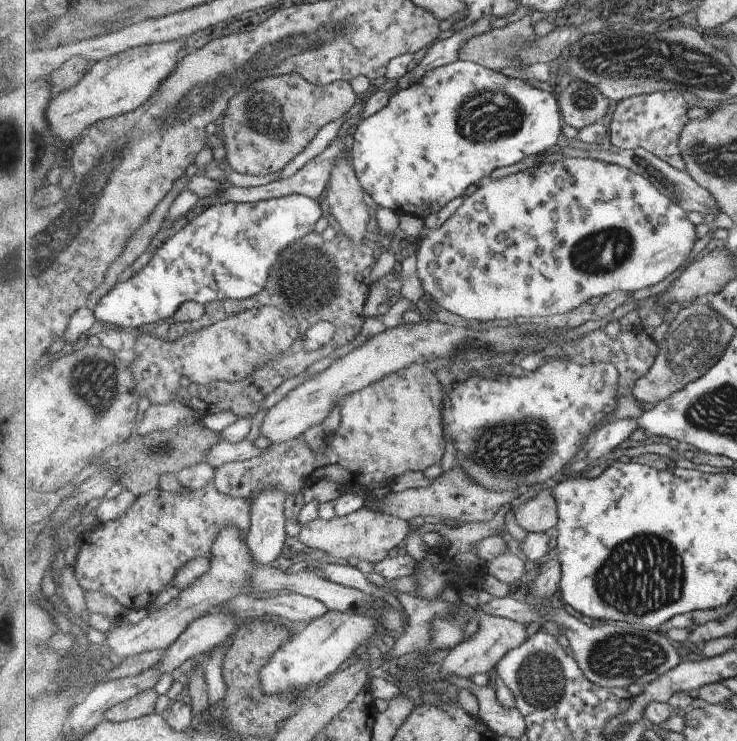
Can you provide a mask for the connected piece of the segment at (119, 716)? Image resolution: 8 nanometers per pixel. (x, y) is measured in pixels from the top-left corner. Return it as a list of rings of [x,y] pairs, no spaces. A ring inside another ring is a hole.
[[[152,688],[137,694],[136,698],[125,700],[109,708],[103,717],[106,721],[120,723],[155,713],[158,695]]]

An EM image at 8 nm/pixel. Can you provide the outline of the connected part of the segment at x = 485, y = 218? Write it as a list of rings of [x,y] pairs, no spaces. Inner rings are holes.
[[[567,158],[551,164],[534,163],[533,167],[523,172],[511,174],[504,178],[491,180],[479,186],[478,189],[466,196],[467,202],[447,220],[443,226],[432,228],[431,226],[420,235],[417,252],[417,274],[421,278],[421,283],[433,300],[443,308],[447,308],[454,314],[463,316],[467,320],[479,322],[493,322],[503,320],[505,323],[511,318],[531,318],[539,324],[545,324],[552,315],[571,312],[585,304],[591,298],[601,298],[611,292],[635,292],[665,280],[671,276],[675,270],[681,268],[695,241],[695,225],[689,220],[688,212],[681,204],[663,193],[651,180],[645,176],[632,172],[629,168],[618,166],[614,163],[607,163],[600,159],[590,158]]]

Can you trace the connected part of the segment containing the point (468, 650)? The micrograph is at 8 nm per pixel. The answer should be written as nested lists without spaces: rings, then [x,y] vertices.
[[[481,610],[479,616],[479,630],[477,634],[466,640],[464,643],[455,646],[449,653],[444,654],[439,661],[439,680],[447,681],[447,676],[456,675],[470,679],[474,674],[489,674],[493,668],[499,665],[499,662],[515,648],[519,648],[529,637],[528,624],[513,622],[503,617],[490,616]]]

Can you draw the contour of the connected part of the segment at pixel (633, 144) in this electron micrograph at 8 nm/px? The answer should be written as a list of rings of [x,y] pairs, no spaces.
[[[659,90],[651,92],[651,94],[639,94],[621,100],[616,105],[610,123],[610,141],[620,151],[642,147],[674,168],[685,172],[685,162],[681,157],[678,142],[681,140],[681,129],[691,122],[687,116],[687,109],[691,108],[687,108],[683,92],[679,90]]]

